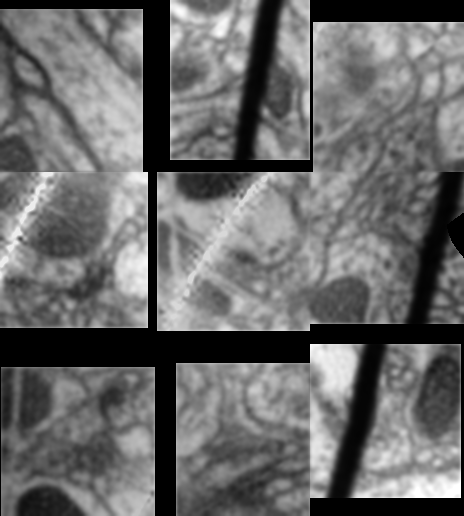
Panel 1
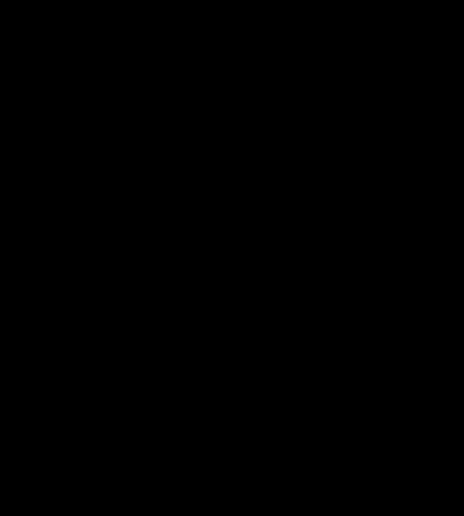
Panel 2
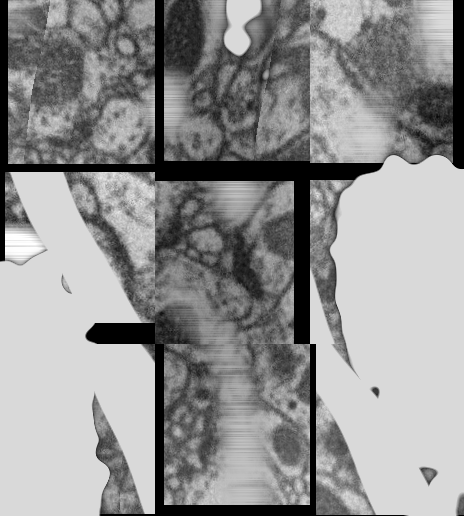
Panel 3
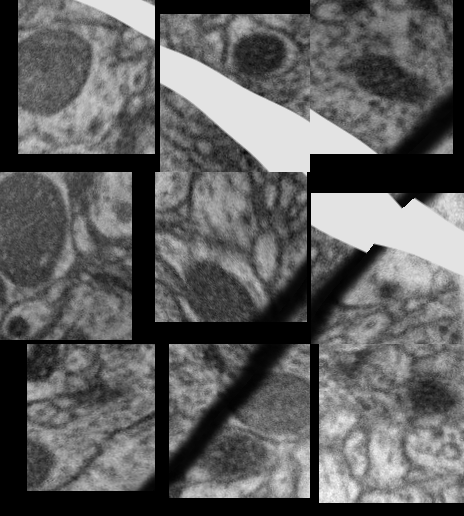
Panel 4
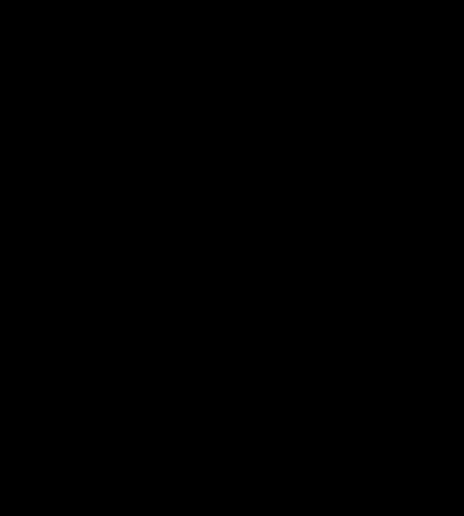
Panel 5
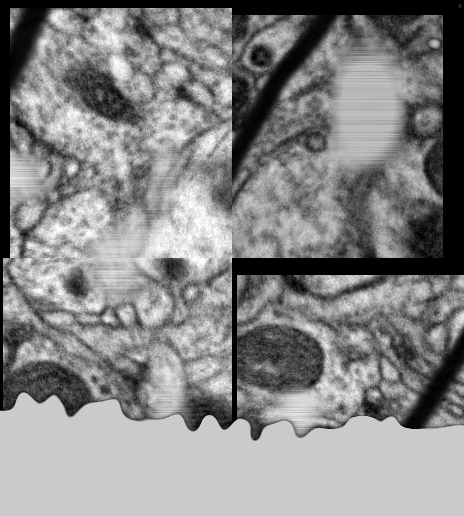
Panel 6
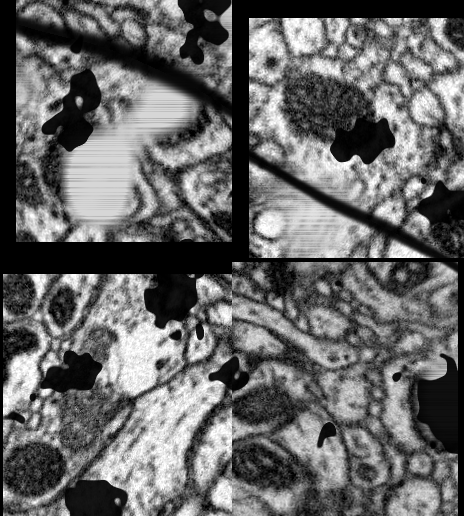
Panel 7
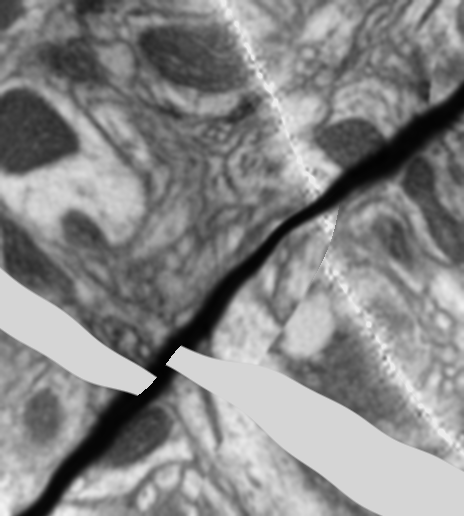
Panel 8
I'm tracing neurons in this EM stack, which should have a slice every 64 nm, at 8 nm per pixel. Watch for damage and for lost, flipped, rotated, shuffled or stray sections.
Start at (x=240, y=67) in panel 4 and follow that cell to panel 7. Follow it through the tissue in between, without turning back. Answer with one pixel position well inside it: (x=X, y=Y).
(x=264, y=54)

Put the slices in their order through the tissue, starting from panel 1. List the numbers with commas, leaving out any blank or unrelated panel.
1, 8, 3, 7, 6, 4

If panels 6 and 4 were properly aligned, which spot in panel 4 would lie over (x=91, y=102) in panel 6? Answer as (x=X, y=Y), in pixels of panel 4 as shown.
(x=366, y=84)

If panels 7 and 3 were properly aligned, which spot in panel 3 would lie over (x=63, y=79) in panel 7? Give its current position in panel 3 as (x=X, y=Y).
(x=274, y=305)

